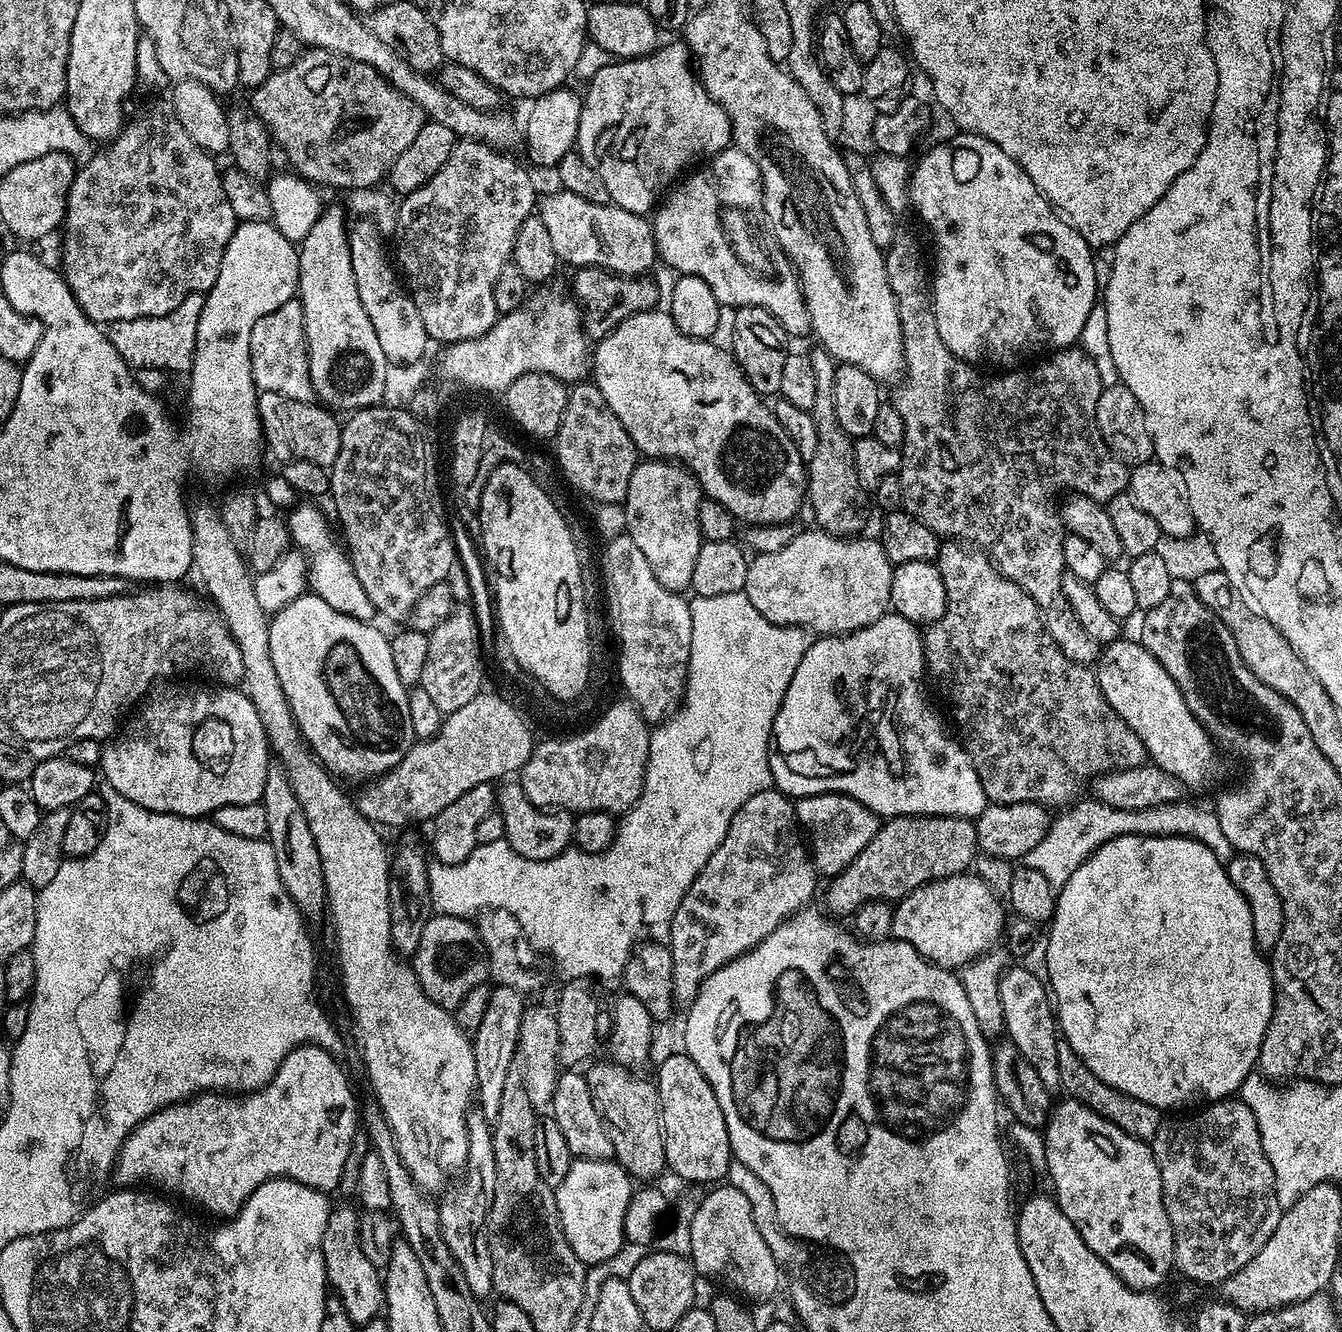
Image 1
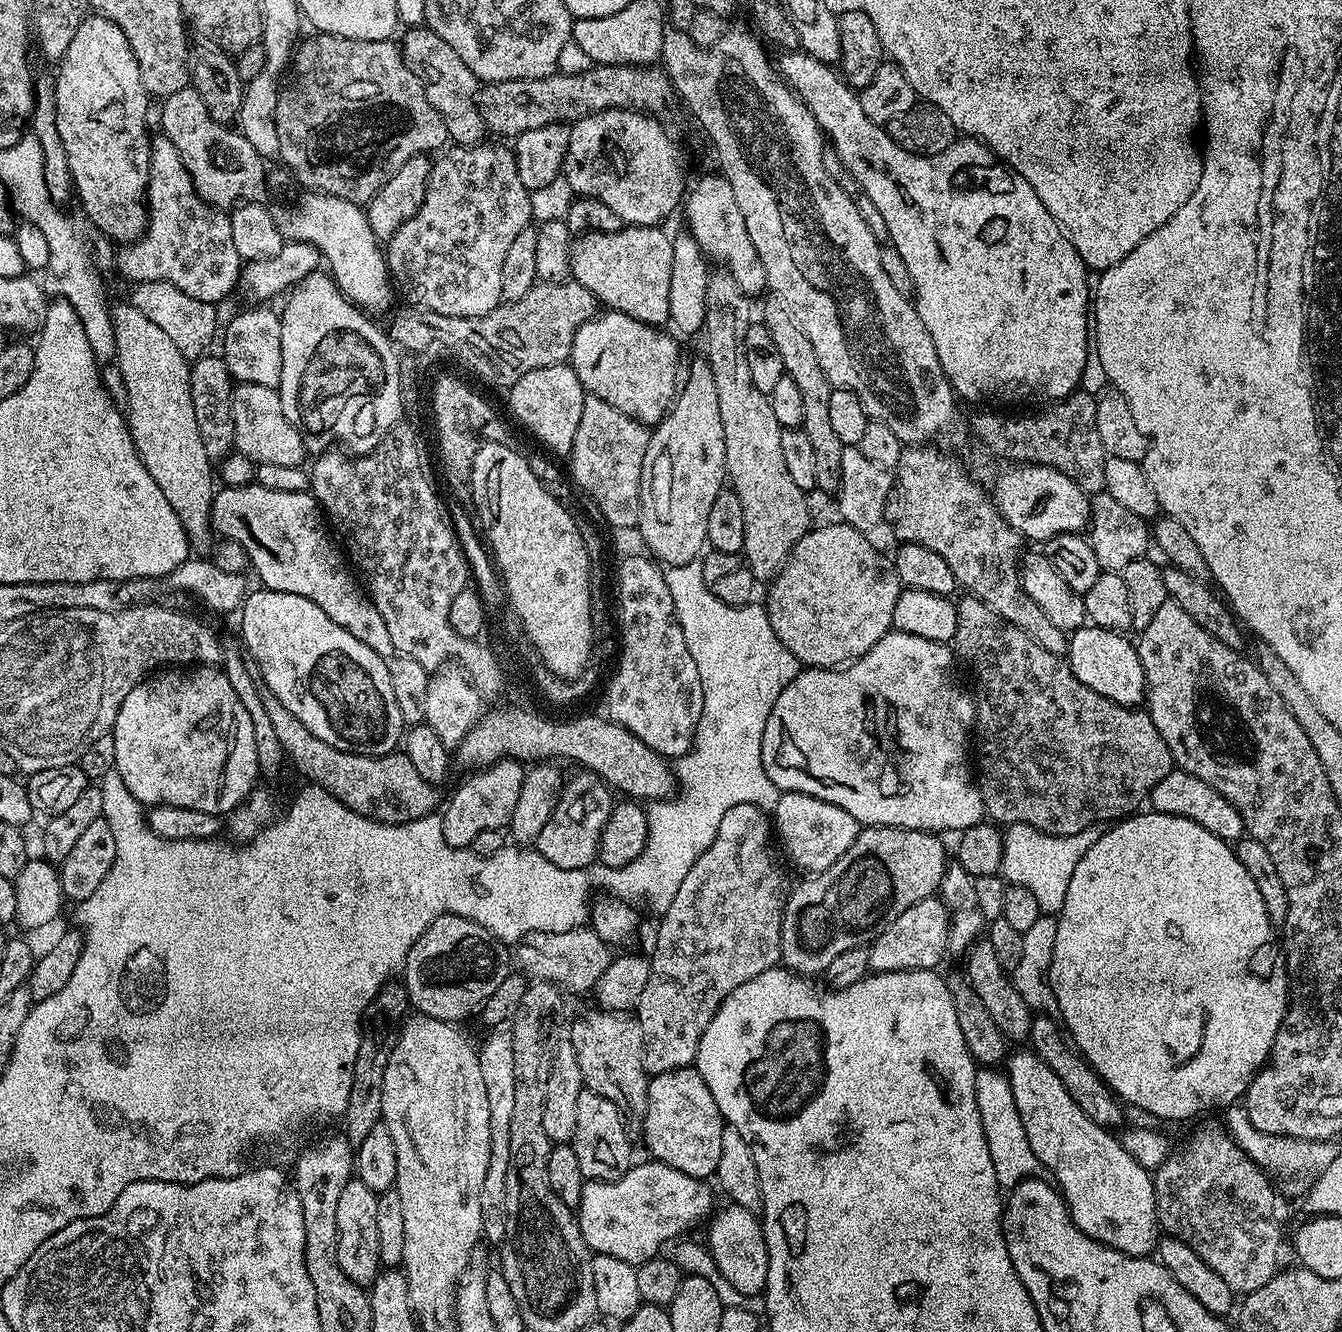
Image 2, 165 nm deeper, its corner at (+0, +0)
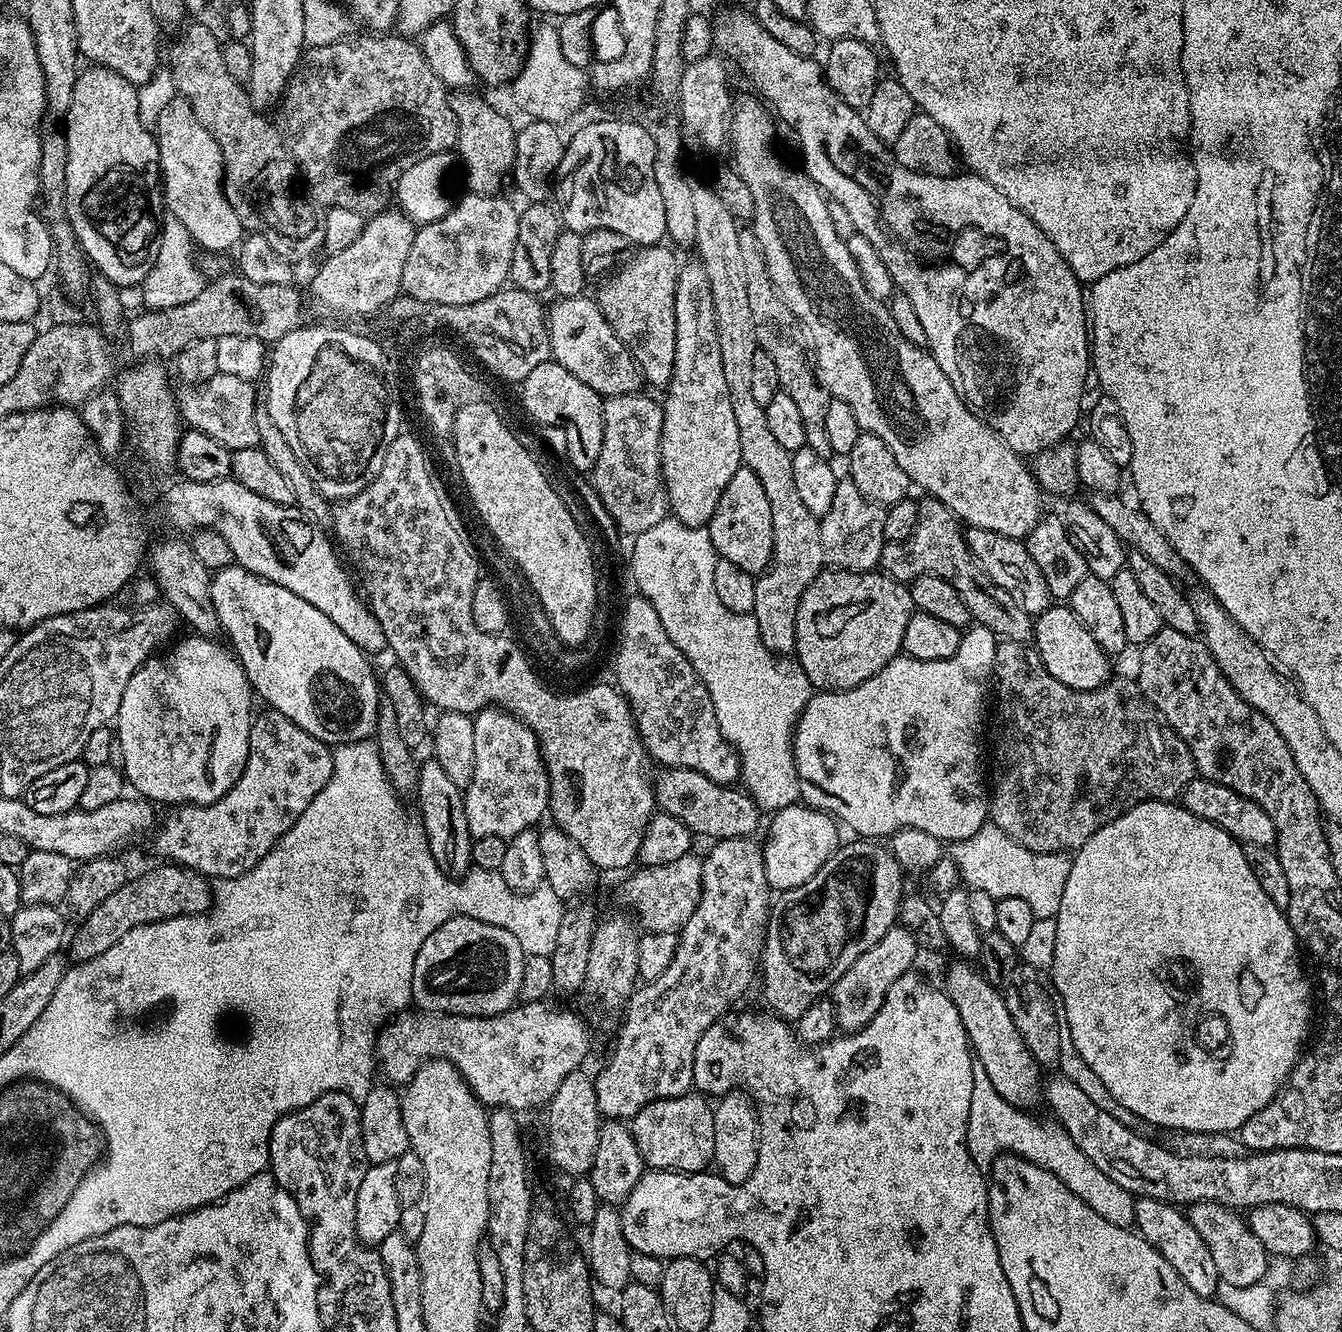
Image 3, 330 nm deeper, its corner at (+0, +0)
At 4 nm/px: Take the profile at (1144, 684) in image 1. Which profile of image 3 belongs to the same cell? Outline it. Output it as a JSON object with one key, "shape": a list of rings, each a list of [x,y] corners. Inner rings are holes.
{"shape":[[[1049,606],[1035,617],[1032,640],[1037,654],[1042,658],[1042,666],[1046,666],[1046,670],[1050,670],[1050,674],[1054,674],[1058,682],[1074,690],[1094,690],[1108,683],[1110,658],[1102,650],[1102,646],[1094,642],[1094,634],[1090,634],[1090,630],[1082,626],[1071,607]]]}

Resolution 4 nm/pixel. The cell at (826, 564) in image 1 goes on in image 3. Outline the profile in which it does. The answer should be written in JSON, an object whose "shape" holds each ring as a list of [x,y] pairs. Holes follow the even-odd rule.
{"shape":[[[825,570],[810,582],[806,594],[798,602],[796,619],[795,659],[800,661],[806,678],[810,678],[813,689],[825,692],[845,692],[878,674],[882,666],[901,655],[902,634],[906,634],[906,622],[910,622],[912,589],[885,576],[883,571],[841,572]]]}

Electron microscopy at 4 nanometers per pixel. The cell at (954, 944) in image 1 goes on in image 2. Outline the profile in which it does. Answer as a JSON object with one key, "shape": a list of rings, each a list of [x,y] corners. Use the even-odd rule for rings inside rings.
{"shape":[[[936,896],[914,902],[910,910],[902,910],[898,918],[887,921],[877,931],[868,948],[868,966],[877,972],[919,972],[937,967],[948,946],[948,908]]]}

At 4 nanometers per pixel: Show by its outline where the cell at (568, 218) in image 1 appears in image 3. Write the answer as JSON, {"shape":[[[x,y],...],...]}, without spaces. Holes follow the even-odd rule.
{"shape":[[[644,246],[633,255],[632,259],[620,269],[612,273],[603,281],[600,293],[594,296],[600,305],[606,322],[614,330],[614,334],[628,348],[628,353],[636,359],[636,365],[640,367],[640,375],[645,385],[652,388],[667,389],[674,374],[674,342],[676,331],[674,330],[674,290],[678,286],[678,274],[680,264],[676,256],[665,246]]]}

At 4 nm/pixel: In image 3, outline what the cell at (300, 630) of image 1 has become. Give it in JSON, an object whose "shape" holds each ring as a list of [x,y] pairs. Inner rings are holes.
{"shape":[[[235,562],[213,575],[210,598],[214,602],[214,610],[218,610],[223,635],[228,635],[227,643],[243,666],[253,693],[259,699],[261,696],[271,711],[286,714],[294,726],[302,726],[306,734],[329,746],[366,740],[375,733],[382,703],[377,673],[376,676],[372,673],[369,657],[363,650],[350,642],[350,638],[346,638],[346,634],[342,634],[342,630],[338,630],[338,626],[322,614],[322,610],[310,606],[306,598],[290,594],[290,590],[255,576]]]}

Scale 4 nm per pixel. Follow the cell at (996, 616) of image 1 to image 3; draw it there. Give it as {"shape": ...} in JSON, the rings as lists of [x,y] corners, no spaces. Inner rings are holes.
{"shape":[[[1000,640],[996,646],[996,653],[994,654],[994,670],[992,671],[994,677],[994,696],[996,692],[996,765],[991,765],[990,768],[990,820],[991,823],[997,824],[1002,831],[1005,832],[1010,839],[1018,842],[1022,846],[1026,846],[1026,850],[1031,852],[1041,852],[1042,854],[1050,854],[1051,852],[1063,852],[1065,854],[1075,853],[1077,848],[1081,848],[1095,832],[1102,826],[1106,826],[1110,822],[1114,822],[1114,818],[1118,818],[1122,814],[1126,814],[1126,810],[1130,810],[1134,806],[1138,806],[1147,800],[1166,800],[1169,802],[1175,801],[1177,798],[1183,797],[1186,786],[1190,781],[1197,779],[1198,773],[1196,771],[1196,763],[1190,754],[1190,750],[1186,746],[1186,742],[1182,742],[1182,738],[1170,727],[1162,723],[1161,717],[1158,715],[1155,708],[1153,708],[1150,701],[1148,701],[1139,683],[1135,679],[1132,680],[1116,680],[1116,678],[1109,679],[1107,684],[1098,686],[1094,690],[1074,690],[1070,686],[1066,686],[1062,682],[1058,682],[1058,678],[1054,678],[1054,674],[1050,674],[1050,670],[1046,670],[1046,666],[1042,666],[1042,658],[1037,654],[1035,647],[1029,646],[1024,642],[1017,642],[1015,640]]]}

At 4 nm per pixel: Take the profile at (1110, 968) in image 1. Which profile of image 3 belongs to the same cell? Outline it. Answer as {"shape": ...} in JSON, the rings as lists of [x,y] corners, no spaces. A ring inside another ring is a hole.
{"shape":[[[1166,800],[1142,802],[1114,818],[1114,822],[1099,828],[1081,848],[1076,849],[1066,878],[1066,890],[1062,890],[1062,906],[1058,906],[1055,918],[1057,941],[1050,984],[1062,1009],[1067,1039],[1068,1036],[1072,1039],[1072,1048],[1080,1055],[1081,1062],[1126,1111],[1160,1128],[1181,1128],[1184,1134],[1232,1134],[1276,1097],[1309,1039],[1308,1023],[1312,1020],[1314,988],[1308,985],[1308,976],[1300,965],[1298,941],[1287,915],[1274,906],[1274,902],[1266,898],[1266,890],[1258,886],[1258,878],[1254,878],[1252,864],[1246,862],[1240,841],[1216,824],[1190,814],[1179,803]]]}

